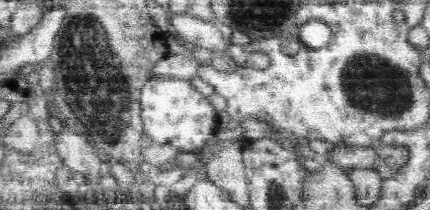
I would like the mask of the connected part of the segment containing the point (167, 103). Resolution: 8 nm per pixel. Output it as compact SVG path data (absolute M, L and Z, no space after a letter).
M164 75L154 76L140 96L144 134L153 139L153 143L177 146L183 152L199 152L208 137L216 129L216 111L206 96L199 93L190 80L170 78Z

